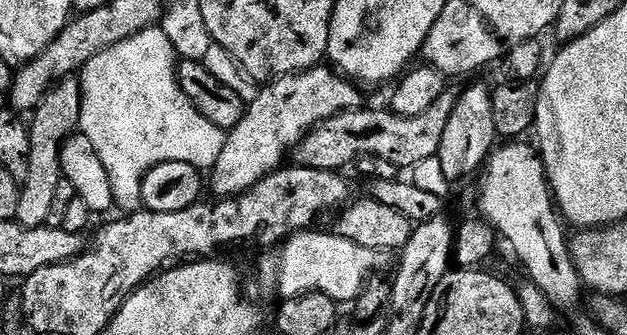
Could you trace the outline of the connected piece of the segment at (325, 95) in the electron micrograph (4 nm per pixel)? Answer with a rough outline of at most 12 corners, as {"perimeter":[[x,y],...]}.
{"perimeter":[[320,64],[260,89],[209,170],[236,198],[317,124],[360,109],[360,87]]}

